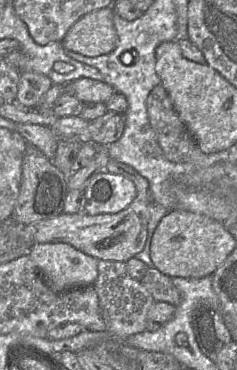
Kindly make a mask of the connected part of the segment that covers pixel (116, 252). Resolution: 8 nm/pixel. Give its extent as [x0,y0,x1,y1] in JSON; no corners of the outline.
[20,161,150,262]

